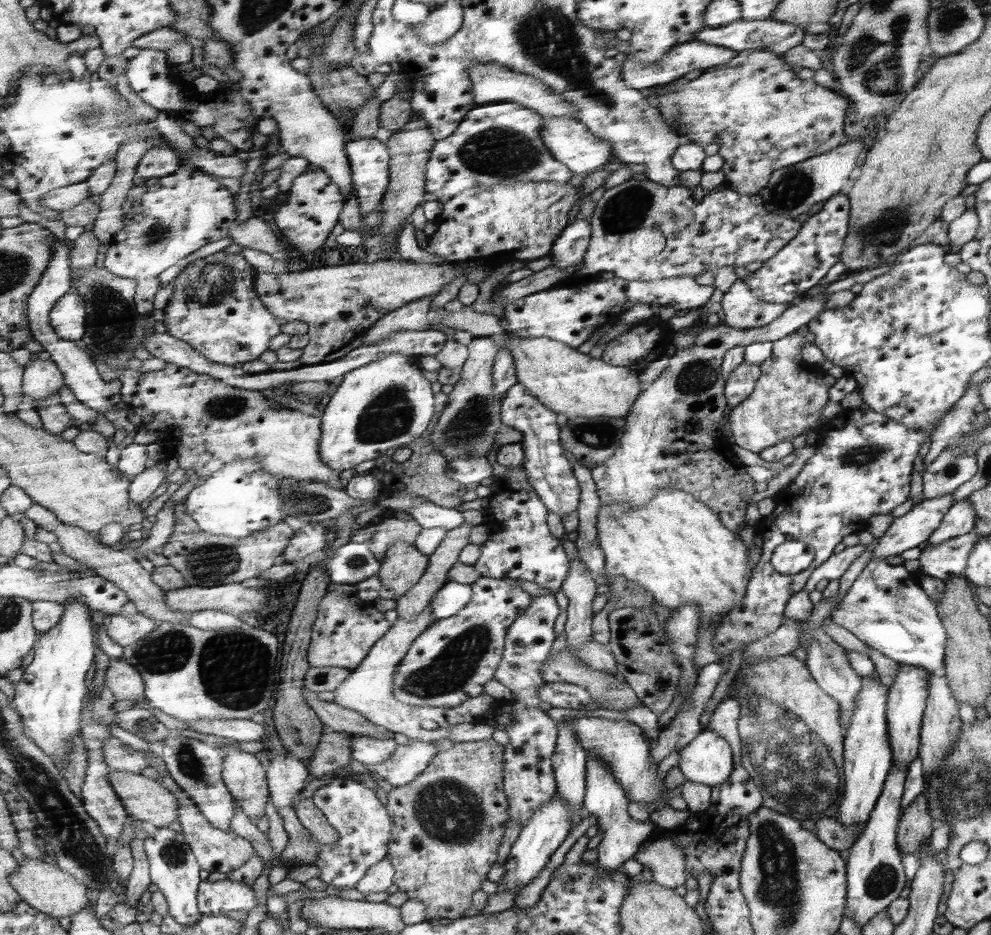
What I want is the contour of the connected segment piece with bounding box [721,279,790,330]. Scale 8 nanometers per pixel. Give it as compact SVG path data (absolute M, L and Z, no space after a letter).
M737 279L721 300L724 322L730 328L758 328L779 317L790 304L768 303L760 300L746 282Z

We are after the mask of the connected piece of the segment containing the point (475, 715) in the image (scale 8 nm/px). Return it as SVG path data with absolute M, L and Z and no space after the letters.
M430 604L424 607L412 620L398 618L391 626L391 630L371 648L367 658L360 663L360 666L353 669L350 677L334 691L334 704L358 712L373 724L386 728L392 733L404 734L409 740L426 743L443 741L450 734L452 726L456 724L483 722L484 717L488 716L488 712L493 711L495 702L488 694L476 696L455 709L416 708L402 704L394 696L395 672L398 670L399 664L406 658L407 652L411 650L412 643L431 626L431 621L435 619Z

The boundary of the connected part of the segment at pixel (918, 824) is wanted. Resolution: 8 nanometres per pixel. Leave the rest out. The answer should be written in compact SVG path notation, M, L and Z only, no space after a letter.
M923 793L909 805L904 808L904 816L899 821L898 843L902 853L918 853L931 837L934 818Z

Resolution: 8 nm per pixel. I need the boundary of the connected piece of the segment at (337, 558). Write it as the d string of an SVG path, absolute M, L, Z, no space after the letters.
M348 542L323 560L329 579L336 584L353 584L376 575L382 562L367 544Z

